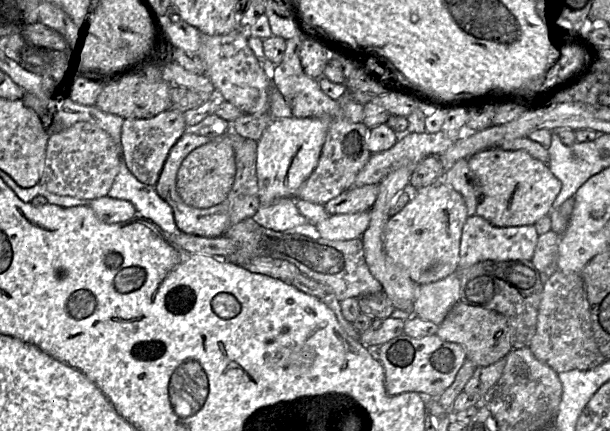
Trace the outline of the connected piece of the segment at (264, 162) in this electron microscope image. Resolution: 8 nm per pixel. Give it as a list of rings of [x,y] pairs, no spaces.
[[[316,117],[273,119],[257,141],[256,171],[260,205],[267,206],[283,197],[295,198],[299,188],[316,168],[328,131],[327,122]]]

